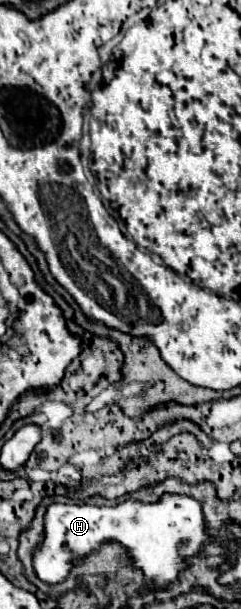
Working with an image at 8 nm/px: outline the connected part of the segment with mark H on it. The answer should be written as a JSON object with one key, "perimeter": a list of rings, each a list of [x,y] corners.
{"perimeter":[[[164,493],[156,503],[142,503],[142,501],[136,501],[136,499],[128,499],[124,503],[106,505],[106,507],[52,503],[52,505],[46,507],[46,513],[44,513],[42,535],[44,535],[44,539],[32,555],[32,565],[34,565],[38,579],[48,583],[48,585],[56,585],[56,583],[66,581],[66,577],[68,577],[68,573],[74,565],[78,565],[90,553],[96,553],[102,547],[102,543],[116,541],[126,549],[128,557],[132,559],[132,567],[140,569],[142,575],[144,575],[144,581],[148,585],[152,585],[156,591],[162,591],[164,587],[176,583],[178,575],[186,569],[188,559],[200,555],[204,545],[212,541],[212,537],[206,531],[202,503],[194,497],[178,495],[178,493]]]}

